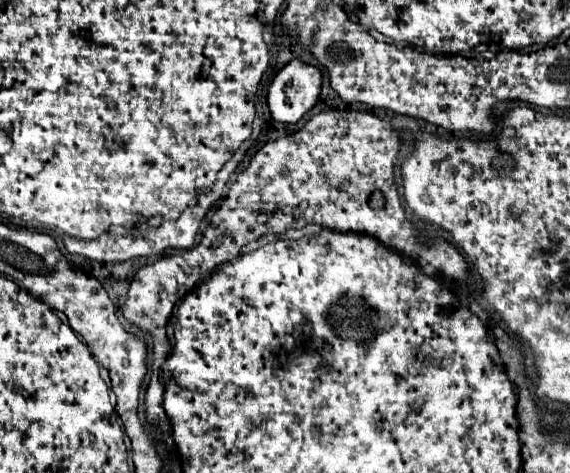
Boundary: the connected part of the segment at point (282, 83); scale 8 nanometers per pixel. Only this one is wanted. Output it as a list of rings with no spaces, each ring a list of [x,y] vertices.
[[[291,59],[273,79],[267,105],[275,121],[297,123],[319,99],[323,75],[317,67]]]

